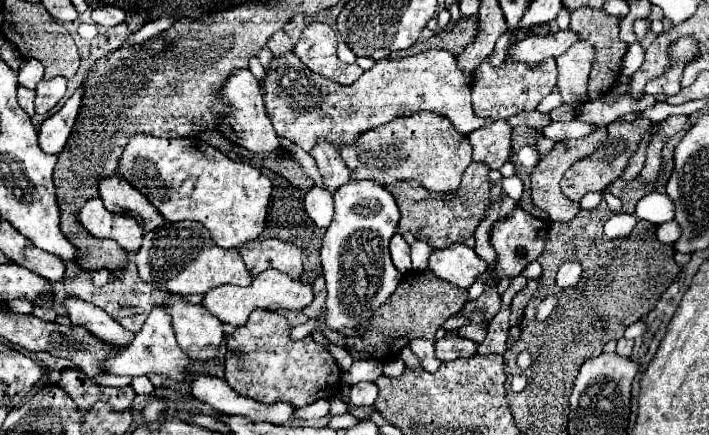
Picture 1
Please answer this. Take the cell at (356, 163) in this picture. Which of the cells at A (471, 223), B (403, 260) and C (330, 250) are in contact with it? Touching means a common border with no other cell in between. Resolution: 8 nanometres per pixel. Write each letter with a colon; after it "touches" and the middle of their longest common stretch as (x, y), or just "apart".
A: touches (428, 188)
B: apart
C: touches (369, 180)

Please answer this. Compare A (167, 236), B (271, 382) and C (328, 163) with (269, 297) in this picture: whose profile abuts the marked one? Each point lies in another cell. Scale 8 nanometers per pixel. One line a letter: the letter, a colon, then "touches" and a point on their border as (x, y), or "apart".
A: touches (231, 283)
B: touches (254, 310)
C: apart

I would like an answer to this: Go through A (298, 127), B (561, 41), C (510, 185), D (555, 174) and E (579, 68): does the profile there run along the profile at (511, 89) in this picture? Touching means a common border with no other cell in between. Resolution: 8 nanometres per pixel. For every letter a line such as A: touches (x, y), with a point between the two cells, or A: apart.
A: touches (473, 107)
B: touches (530, 63)
C: apart
D: apart
E: touches (557, 71)

